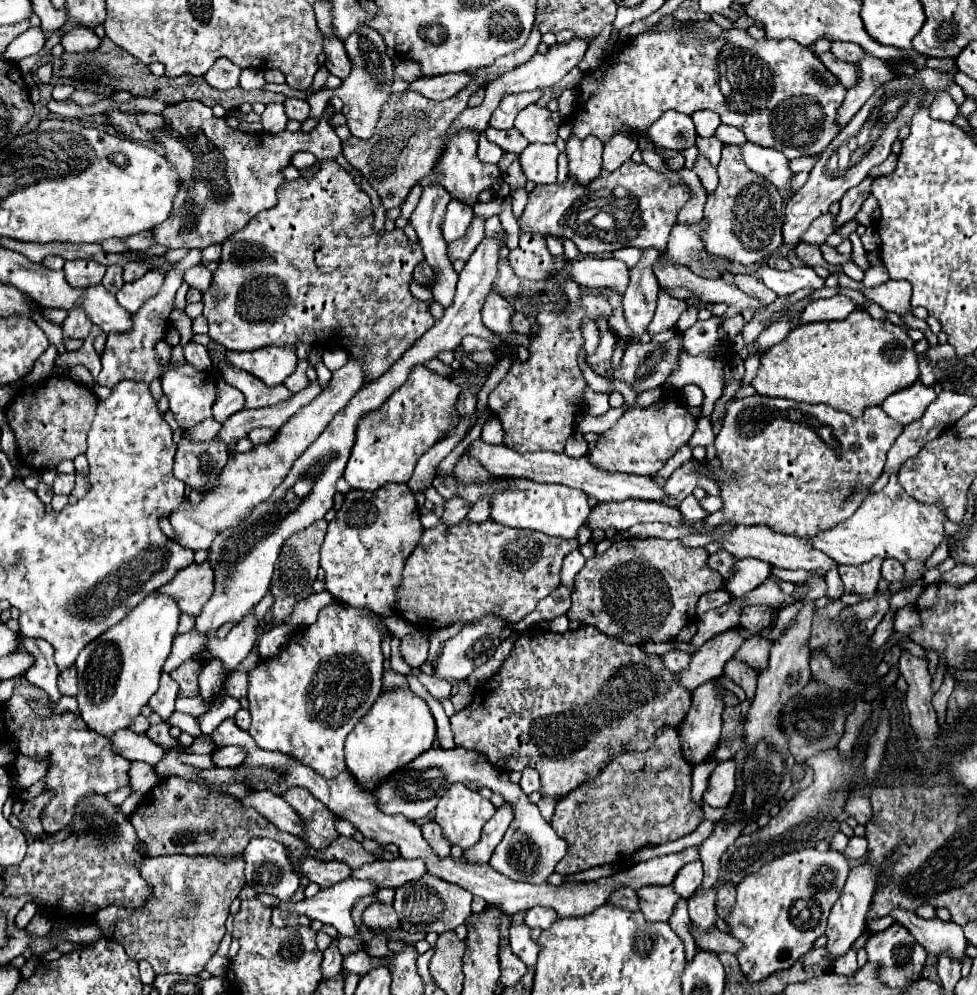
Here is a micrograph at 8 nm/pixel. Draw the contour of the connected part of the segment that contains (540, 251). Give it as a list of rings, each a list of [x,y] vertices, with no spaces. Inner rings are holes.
[[[522,234],[520,246],[516,250],[510,250],[510,266],[512,270],[526,280],[548,280],[550,274],[558,280],[558,274],[554,270],[552,256],[546,248],[546,242],[538,234]]]

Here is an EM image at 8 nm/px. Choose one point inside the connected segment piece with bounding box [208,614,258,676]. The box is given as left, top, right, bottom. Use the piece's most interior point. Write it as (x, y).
(231, 651)

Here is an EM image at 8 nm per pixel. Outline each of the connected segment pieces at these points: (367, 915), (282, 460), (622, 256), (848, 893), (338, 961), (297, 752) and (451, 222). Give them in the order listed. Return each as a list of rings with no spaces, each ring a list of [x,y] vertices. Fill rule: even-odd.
[[[374,902],[370,908],[366,908],[362,914],[362,920],[370,930],[382,930],[386,936],[388,936],[388,930],[400,928],[394,908],[382,902]]]
[[[348,358],[348,362],[332,374],[330,384],[324,388],[324,392],[310,402],[306,408],[296,412],[280,430],[278,436],[262,446],[256,446],[252,452],[246,454],[232,454],[220,474],[220,484],[216,484],[214,490],[210,490],[198,504],[192,504],[188,498],[170,514],[170,524],[174,528],[174,542],[180,544],[182,548],[190,550],[208,550],[214,542],[214,538],[228,528],[238,526],[254,506],[260,502],[266,502],[274,488],[282,482],[294,460],[308,448],[320,432],[328,426],[328,422],[334,418],[334,414],[348,404],[348,400],[358,392],[364,384],[364,364],[358,358]]]
[[[622,248],[622,250],[614,252],[612,256],[614,256],[616,260],[626,262],[628,266],[634,266],[634,264],[640,260],[640,254],[642,254],[642,250],[640,250],[640,248]]]
[[[860,864],[860,866],[850,870],[848,880],[846,880],[842,892],[840,892],[840,898],[838,898],[838,902],[834,904],[834,908],[832,908],[830,916],[828,916],[826,950],[828,950],[830,962],[838,960],[838,956],[844,956],[848,952],[848,948],[852,946],[852,942],[864,932],[864,928],[866,928],[866,912],[868,912],[868,906],[872,902],[872,894],[876,890],[878,874],[880,874],[878,868],[872,868],[868,864]]]
[[[336,940],[324,950],[324,960],[322,960],[322,974],[324,978],[332,978],[338,972],[342,972],[342,954],[338,950]]]
[[[342,602],[322,608],[318,620],[312,626],[298,630],[286,650],[260,660],[260,664],[248,674],[248,702],[252,714],[248,732],[256,744],[262,750],[276,750],[286,756],[294,756],[294,760],[314,768],[324,778],[336,778],[344,772],[344,740],[382,692],[384,656],[380,642],[380,622],[364,618],[360,608],[352,608]]]
[[[450,200],[446,216],[442,220],[444,240],[452,242],[452,240],[464,236],[466,228],[472,222],[472,216],[474,216],[474,212],[472,212],[472,208],[468,204],[462,204],[460,200]]]

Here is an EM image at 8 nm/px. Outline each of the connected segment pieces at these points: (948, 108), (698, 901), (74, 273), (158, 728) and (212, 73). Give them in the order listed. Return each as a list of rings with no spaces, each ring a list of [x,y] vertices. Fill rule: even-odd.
[[[942,94],[930,104],[930,116],[934,120],[954,120],[956,114],[958,114],[958,106],[950,98],[950,94]]]
[[[714,884],[714,888],[698,888],[694,892],[694,896],[690,896],[688,902],[688,914],[694,926],[702,928],[702,930],[714,930],[716,924],[714,920],[718,918],[716,914],[716,890],[718,884]]]
[[[72,260],[64,264],[64,274],[66,282],[72,288],[90,288],[102,282],[102,276],[106,272],[106,266],[94,262],[94,260]]]
[[[160,722],[160,724],[156,724],[156,726],[150,726],[148,732],[146,732],[146,736],[148,736],[152,742],[156,742],[156,744],[160,744],[160,746],[164,746],[164,748],[182,750],[180,744],[178,744],[178,740],[170,736],[166,722]]]
[[[222,58],[214,62],[214,66],[206,72],[204,78],[216,90],[230,90],[238,86],[238,76],[240,76],[240,68],[230,60]]]

